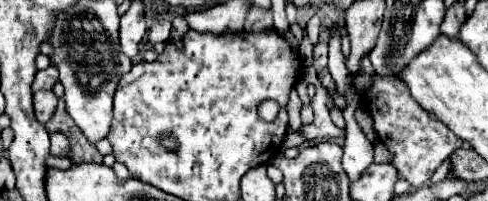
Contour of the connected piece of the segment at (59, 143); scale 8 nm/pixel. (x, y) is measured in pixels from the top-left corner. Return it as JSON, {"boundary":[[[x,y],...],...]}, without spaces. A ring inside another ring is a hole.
{"boundary":[[[53,133],[51,135],[51,147],[49,149],[51,149],[53,155],[67,155],[67,151],[69,151],[67,137],[61,135],[61,133]]]}

